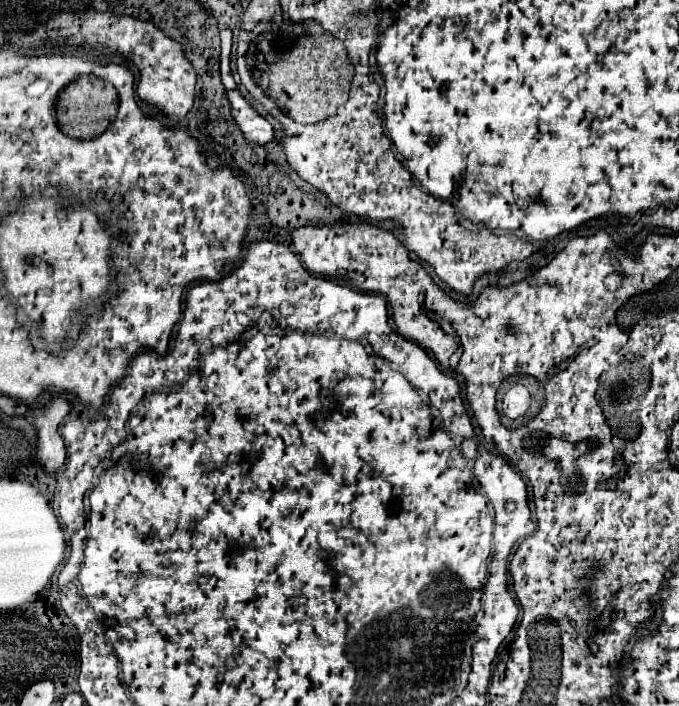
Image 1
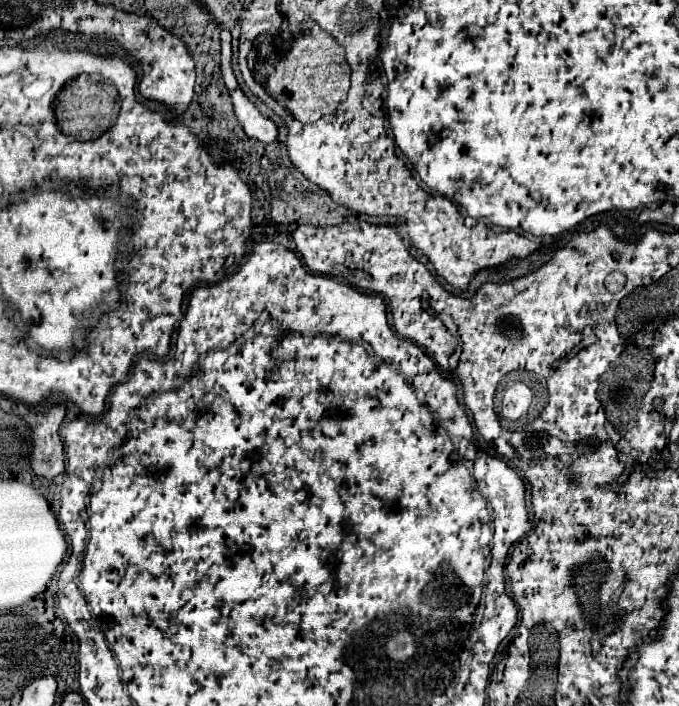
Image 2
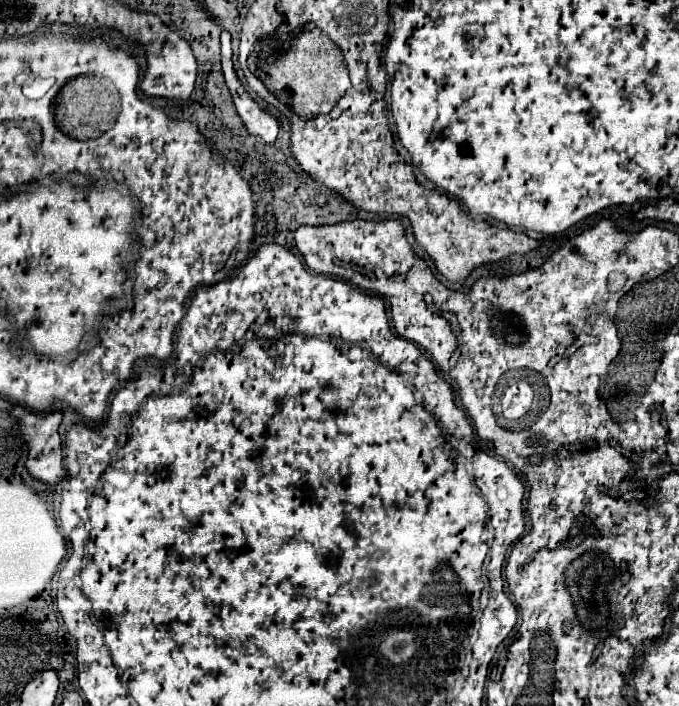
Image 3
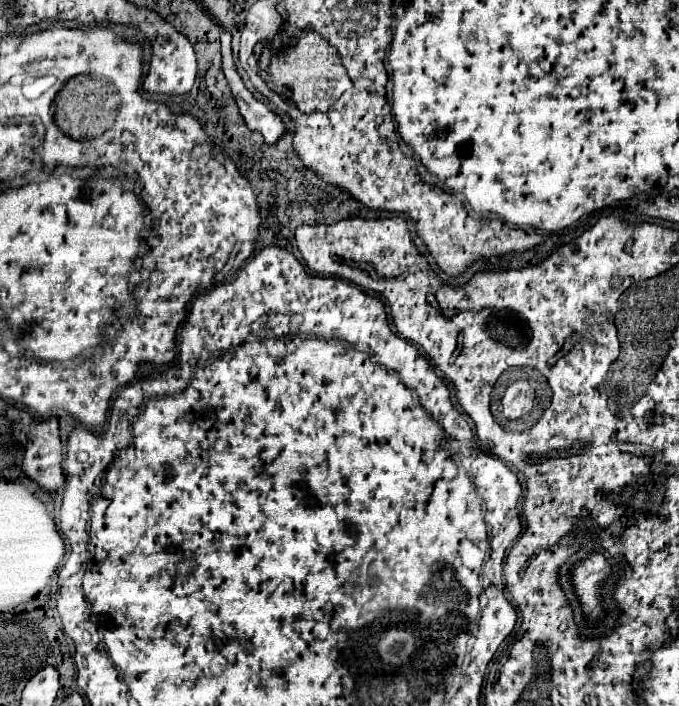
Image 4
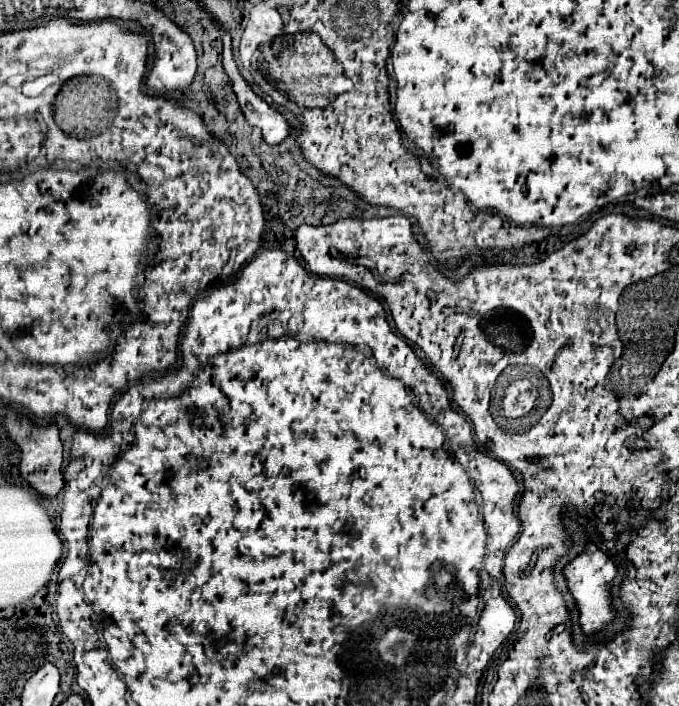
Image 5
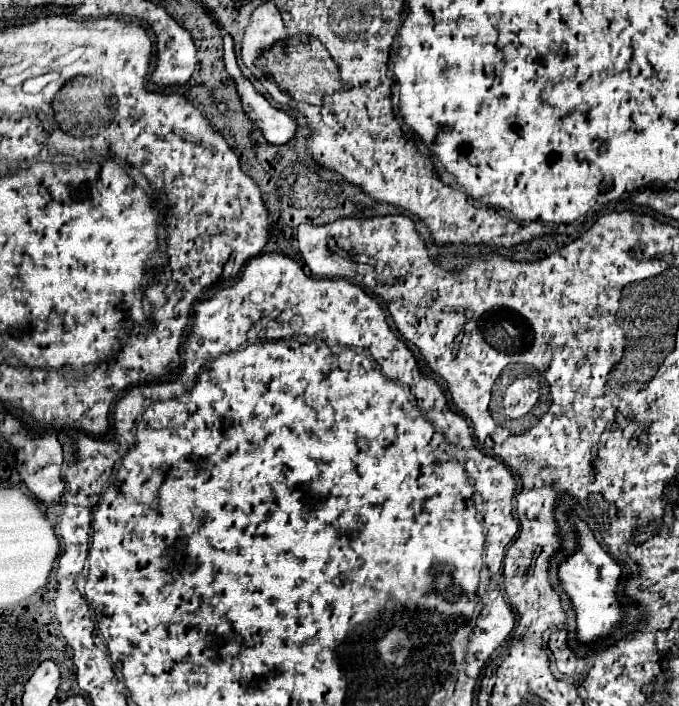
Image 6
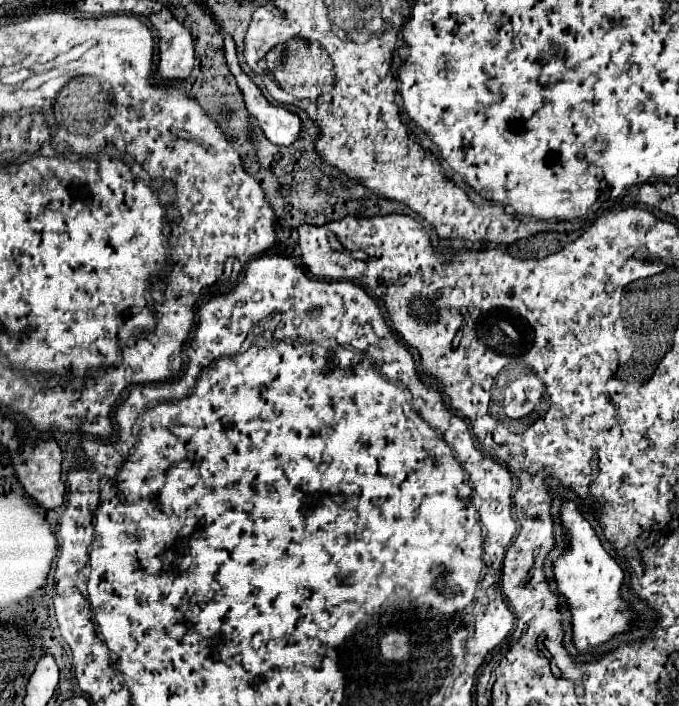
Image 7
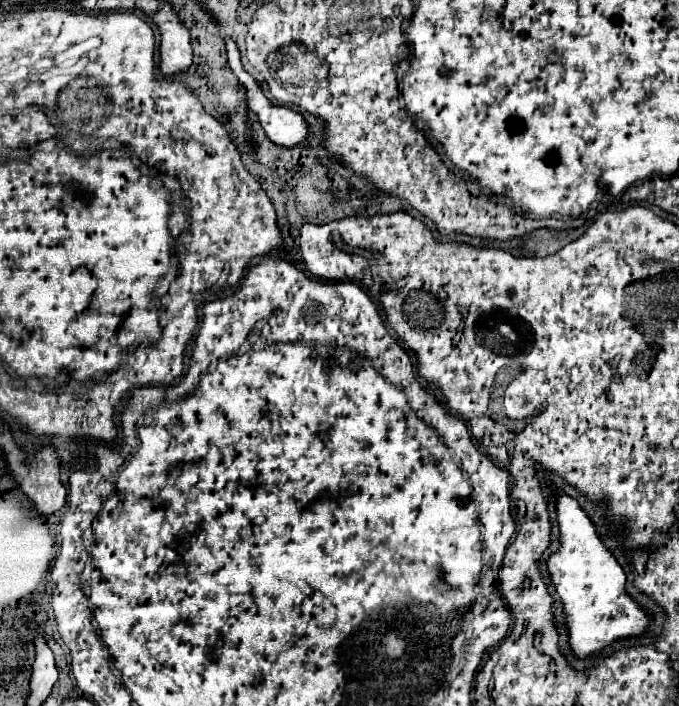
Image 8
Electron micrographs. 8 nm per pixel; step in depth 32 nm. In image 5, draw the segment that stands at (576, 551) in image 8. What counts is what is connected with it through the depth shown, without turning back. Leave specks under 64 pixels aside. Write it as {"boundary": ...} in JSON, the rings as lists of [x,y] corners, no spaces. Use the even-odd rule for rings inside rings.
{"boundary":[[[590,544],[584,554],[580,554],[574,562],[570,562],[564,568],[564,576],[568,580],[568,588],[578,604],[580,626],[582,626],[584,634],[594,634],[594,632],[602,630],[614,618],[614,610],[610,606],[610,592],[608,592],[610,580],[616,576],[616,566],[612,564],[612,560],[602,550],[598,550],[594,544]]]}

